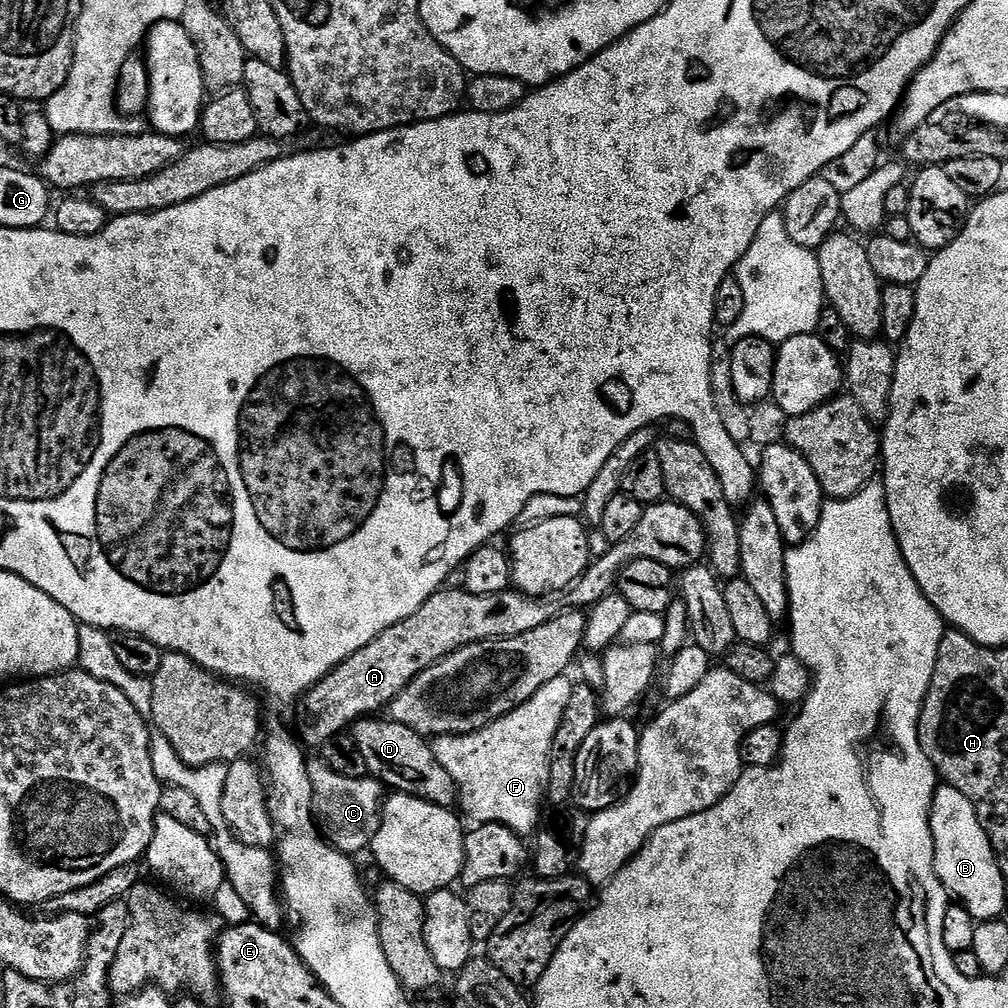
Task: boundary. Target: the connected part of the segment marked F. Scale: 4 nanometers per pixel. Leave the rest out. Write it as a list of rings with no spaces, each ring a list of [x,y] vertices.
[[[567,675],[546,682],[534,698],[522,702],[510,714],[487,724],[477,732],[467,732],[461,736],[437,736],[431,741],[432,753],[438,762],[454,778],[458,791],[458,800],[476,822],[485,824],[501,824],[522,838],[528,838],[541,827],[540,807],[545,807],[548,795],[548,779],[550,778],[550,762],[554,734],[558,734],[558,726],[562,722],[562,714],[566,714],[566,702],[570,702],[573,681]]]

